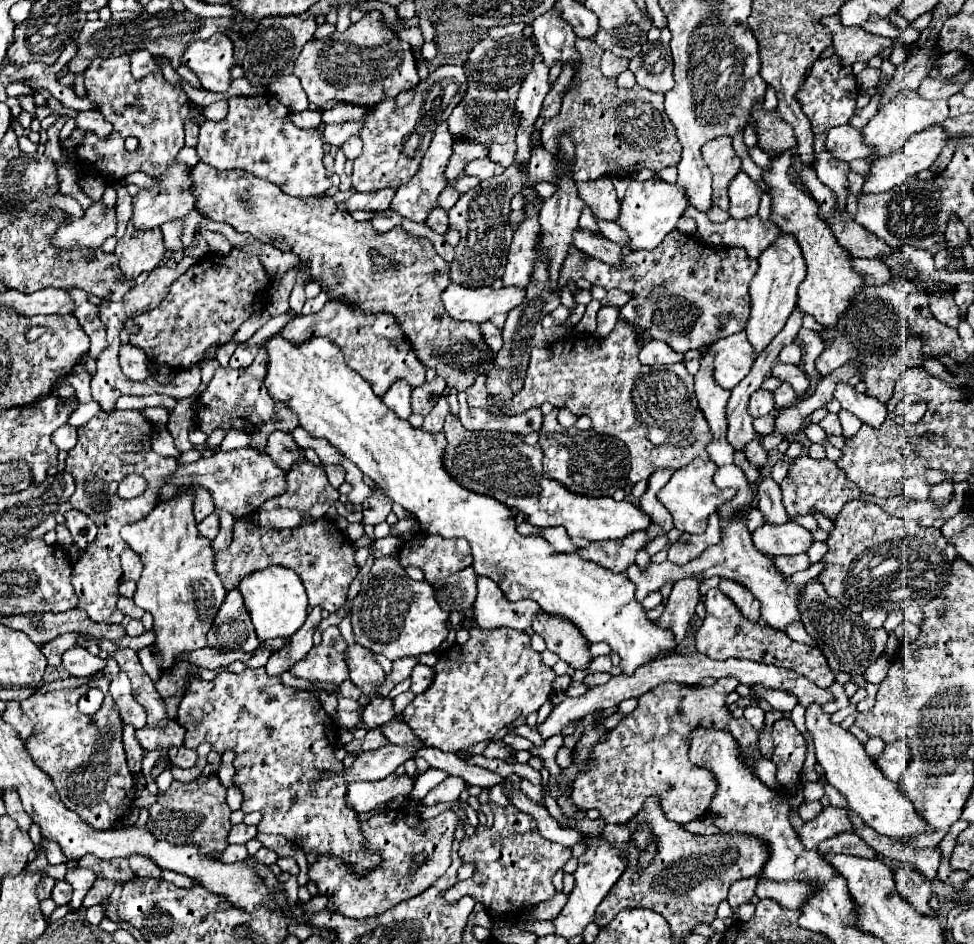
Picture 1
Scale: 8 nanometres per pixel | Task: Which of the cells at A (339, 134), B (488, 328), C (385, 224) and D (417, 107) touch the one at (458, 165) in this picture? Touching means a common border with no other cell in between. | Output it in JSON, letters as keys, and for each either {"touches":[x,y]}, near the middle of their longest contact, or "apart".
{"A":"apart","B":"apart","C":"apart","D":"apart"}

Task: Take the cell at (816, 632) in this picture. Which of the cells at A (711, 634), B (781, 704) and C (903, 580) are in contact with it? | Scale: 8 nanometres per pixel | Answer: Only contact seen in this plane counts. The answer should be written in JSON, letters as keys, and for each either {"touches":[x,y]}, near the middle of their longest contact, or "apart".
{"A":{"touches":[825,658]},"B":"apart","C":{"touches":[835,598]}}

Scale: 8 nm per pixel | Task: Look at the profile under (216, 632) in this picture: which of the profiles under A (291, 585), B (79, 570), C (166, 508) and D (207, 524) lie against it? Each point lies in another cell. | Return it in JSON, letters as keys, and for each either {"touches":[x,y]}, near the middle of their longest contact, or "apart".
{"A":{"touches":[248,614]},"B":"apart","C":{"touches":[213,619]},"D":"apart"}

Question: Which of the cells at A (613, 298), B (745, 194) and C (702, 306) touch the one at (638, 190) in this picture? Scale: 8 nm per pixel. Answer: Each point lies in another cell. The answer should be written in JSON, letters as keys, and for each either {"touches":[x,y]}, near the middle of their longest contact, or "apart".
{"A":"apart","B":"apart","C":{"touches":[656,245]}}

